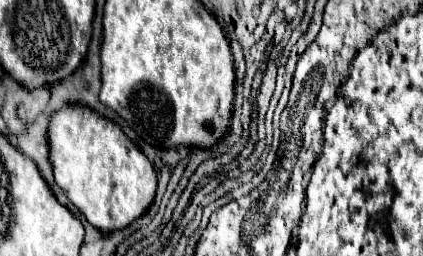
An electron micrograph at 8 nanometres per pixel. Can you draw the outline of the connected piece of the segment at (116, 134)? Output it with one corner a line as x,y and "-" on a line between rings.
66,105
50,117
50,165
70,203
100,231
118,231
140,217
156,193
156,171
122,129
86,105

